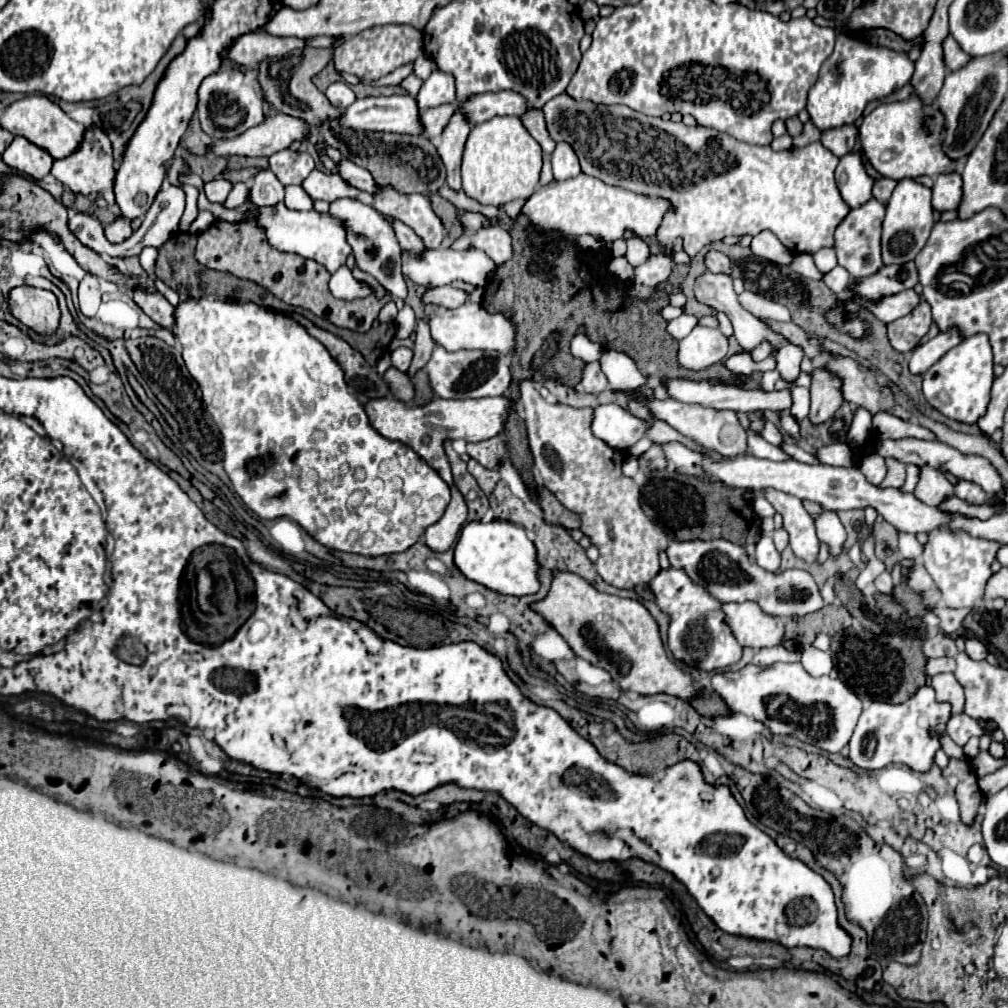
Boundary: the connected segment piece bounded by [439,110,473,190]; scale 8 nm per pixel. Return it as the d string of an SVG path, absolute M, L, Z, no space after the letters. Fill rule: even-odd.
M457 110L441 134L443 144L439 146L439 156L447 168L447 184L455 190L461 188L461 154L465 150L465 138L469 138L471 128L473 126L465 122L465 114Z

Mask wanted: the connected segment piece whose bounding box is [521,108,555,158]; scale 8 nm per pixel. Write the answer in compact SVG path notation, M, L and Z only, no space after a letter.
M529 110L525 116L521 116L521 122L525 124L525 128L529 130L529 134L541 144L543 148L543 154L547 158L551 158L551 152L555 150L555 142L553 138L549 138L549 130L545 126L545 118L543 118L543 112L541 110Z

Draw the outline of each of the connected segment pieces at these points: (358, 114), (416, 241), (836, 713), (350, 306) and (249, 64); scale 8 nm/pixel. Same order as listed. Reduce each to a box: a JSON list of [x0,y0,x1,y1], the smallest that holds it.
[[341,94,425,134],[389,218,425,254],[711,662,863,752],[195,222,393,332],[227,30,305,70]]

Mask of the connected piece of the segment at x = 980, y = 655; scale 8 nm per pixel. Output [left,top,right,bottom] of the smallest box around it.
[965,638,987,660]

